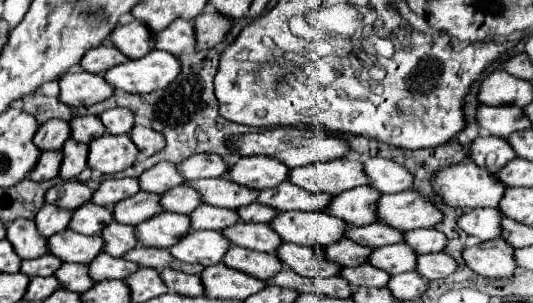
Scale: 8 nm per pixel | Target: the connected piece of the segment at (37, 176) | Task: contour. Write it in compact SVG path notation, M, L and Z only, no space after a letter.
M42 152L36 162L36 168L30 170L28 178L34 182L52 180L56 178L58 170L60 170L60 152Z

